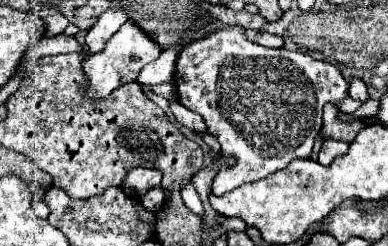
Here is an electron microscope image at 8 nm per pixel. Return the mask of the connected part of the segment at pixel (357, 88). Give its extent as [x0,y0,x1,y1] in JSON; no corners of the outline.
[350,79,368,99]

